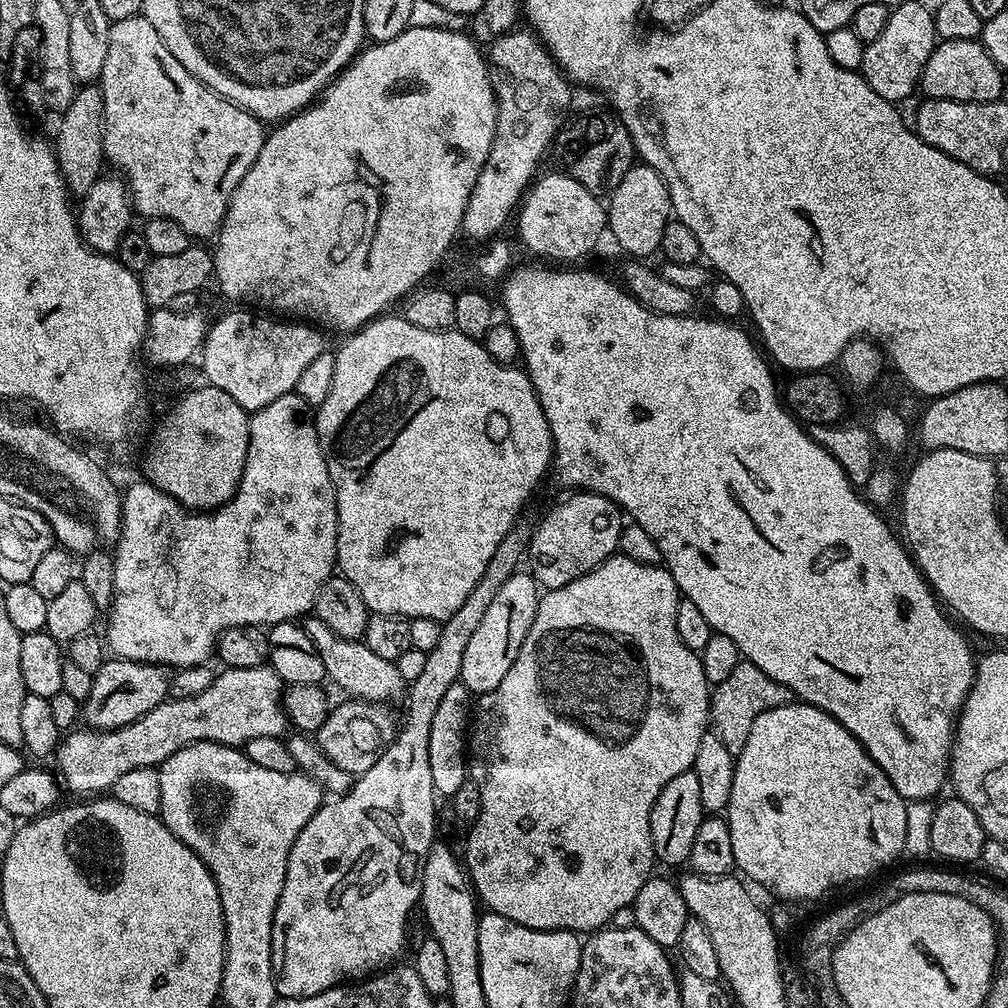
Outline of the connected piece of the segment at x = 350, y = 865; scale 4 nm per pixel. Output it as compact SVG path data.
M524 522L517 523L508 531L494 558L490 558L490 566L486 566L486 574L482 574L478 586L474 586L466 602L462 602L462 606L458 606L458 610L454 610L454 614L441 623L442 638L438 638L438 646L427 652L422 675L407 685L408 713L404 716L405 724L403 720L388 749L378 758L378 762L374 762L374 766L370 766L370 770L359 773L347 793L329 799L329 804L328 801L321 803L310 822L302 826L288 855L286 882L272 919L272 973L280 996L313 996L325 992L341 982L367 977L391 965L395 961L392 959L399 954L404 944L404 931L408 928L408 915L412 907L415 909L420 902L420 874L424 870L424 859L437 839L438 793L430 772L430 732L434 712L446 690L459 681L466 645L478 628L478 622L482 622L486 606L494 602L494 594L498 594L502 582L506 582L506 578L510 578L521 567L529 539L530 528Z

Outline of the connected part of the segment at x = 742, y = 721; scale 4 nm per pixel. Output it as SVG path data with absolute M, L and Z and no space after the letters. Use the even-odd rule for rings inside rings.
M742 662L734 666L734 674L726 678L726 682L715 685L710 692L710 724L716 736L722 738L726 750L738 757L742 754L742 746L746 746L746 738L750 738L750 726L754 726L754 718L766 710L774 710L778 706L793 703L794 697L786 686L774 682L770 674L758 670L758 666Z

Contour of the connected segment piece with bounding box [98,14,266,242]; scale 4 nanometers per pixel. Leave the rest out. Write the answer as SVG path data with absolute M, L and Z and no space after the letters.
M143 14L122 18L121 20L113 20L111 21L111 26L110 46L106 49L106 66L102 66L102 74L98 81L98 87L102 90L102 102L104 103L105 161L111 167L113 164L117 168L113 169L119 173L124 183L127 184L133 209L139 215L141 212L144 218L154 216L170 218L174 222L178 222L178 226L182 226L182 230L186 230L186 234L190 238L196 239L197 236L200 239L197 241L200 242L204 242L207 236L208 239L215 237L222 226L228 203L238 186L238 182L242 182L242 178L246 178L246 170L250 170L250 166L254 166L254 162L262 150L266 135L265 125L256 116L251 116L245 108L240 108L226 98L222 98L215 90L206 87L194 74L190 74L190 70L186 70L186 66L182 66L182 62L178 62L178 58L174 58L174 54L170 54L166 42L162 42L162 38L158 38L158 30L154 30L154 26L150 26L150 22Z

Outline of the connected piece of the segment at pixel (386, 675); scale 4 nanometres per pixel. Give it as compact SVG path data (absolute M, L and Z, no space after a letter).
M315 614L309 615L302 627L306 634L310 634L318 650L318 658L322 658L325 677L329 681L332 679L342 691L348 692L344 694L358 700L377 702L391 701L391 696L396 696L399 692L401 695L402 681L393 661L374 654L374 650L370 650L370 646L360 640L347 640L334 634L334 630L330 630L330 626L326 626L326 622L322 622Z

